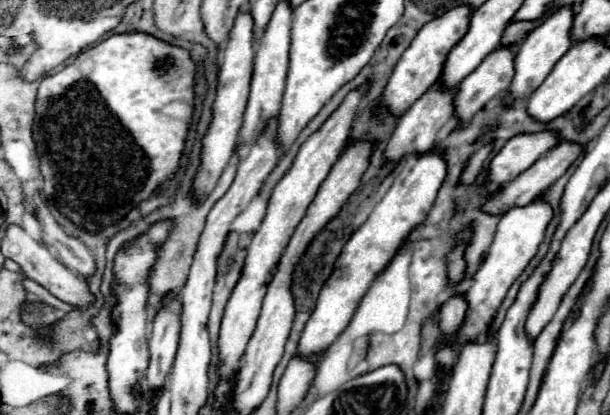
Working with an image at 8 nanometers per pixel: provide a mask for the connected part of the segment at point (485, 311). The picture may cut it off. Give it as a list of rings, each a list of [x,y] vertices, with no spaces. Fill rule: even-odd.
[[[542,196],[534,198],[528,206],[510,208],[500,218],[496,234],[494,234],[494,242],[490,246],[490,252],[488,252],[486,260],[482,262],[480,270],[474,274],[474,286],[466,292],[468,314],[466,314],[464,326],[458,332],[460,344],[464,344],[466,340],[476,340],[480,334],[486,334],[486,330],[490,330],[488,326],[492,324],[492,318],[502,304],[508,288],[524,272],[528,262],[536,256],[538,246],[542,244],[542,240],[546,236],[546,228],[552,222],[552,218],[554,218],[554,210],[552,210],[550,202]]]

